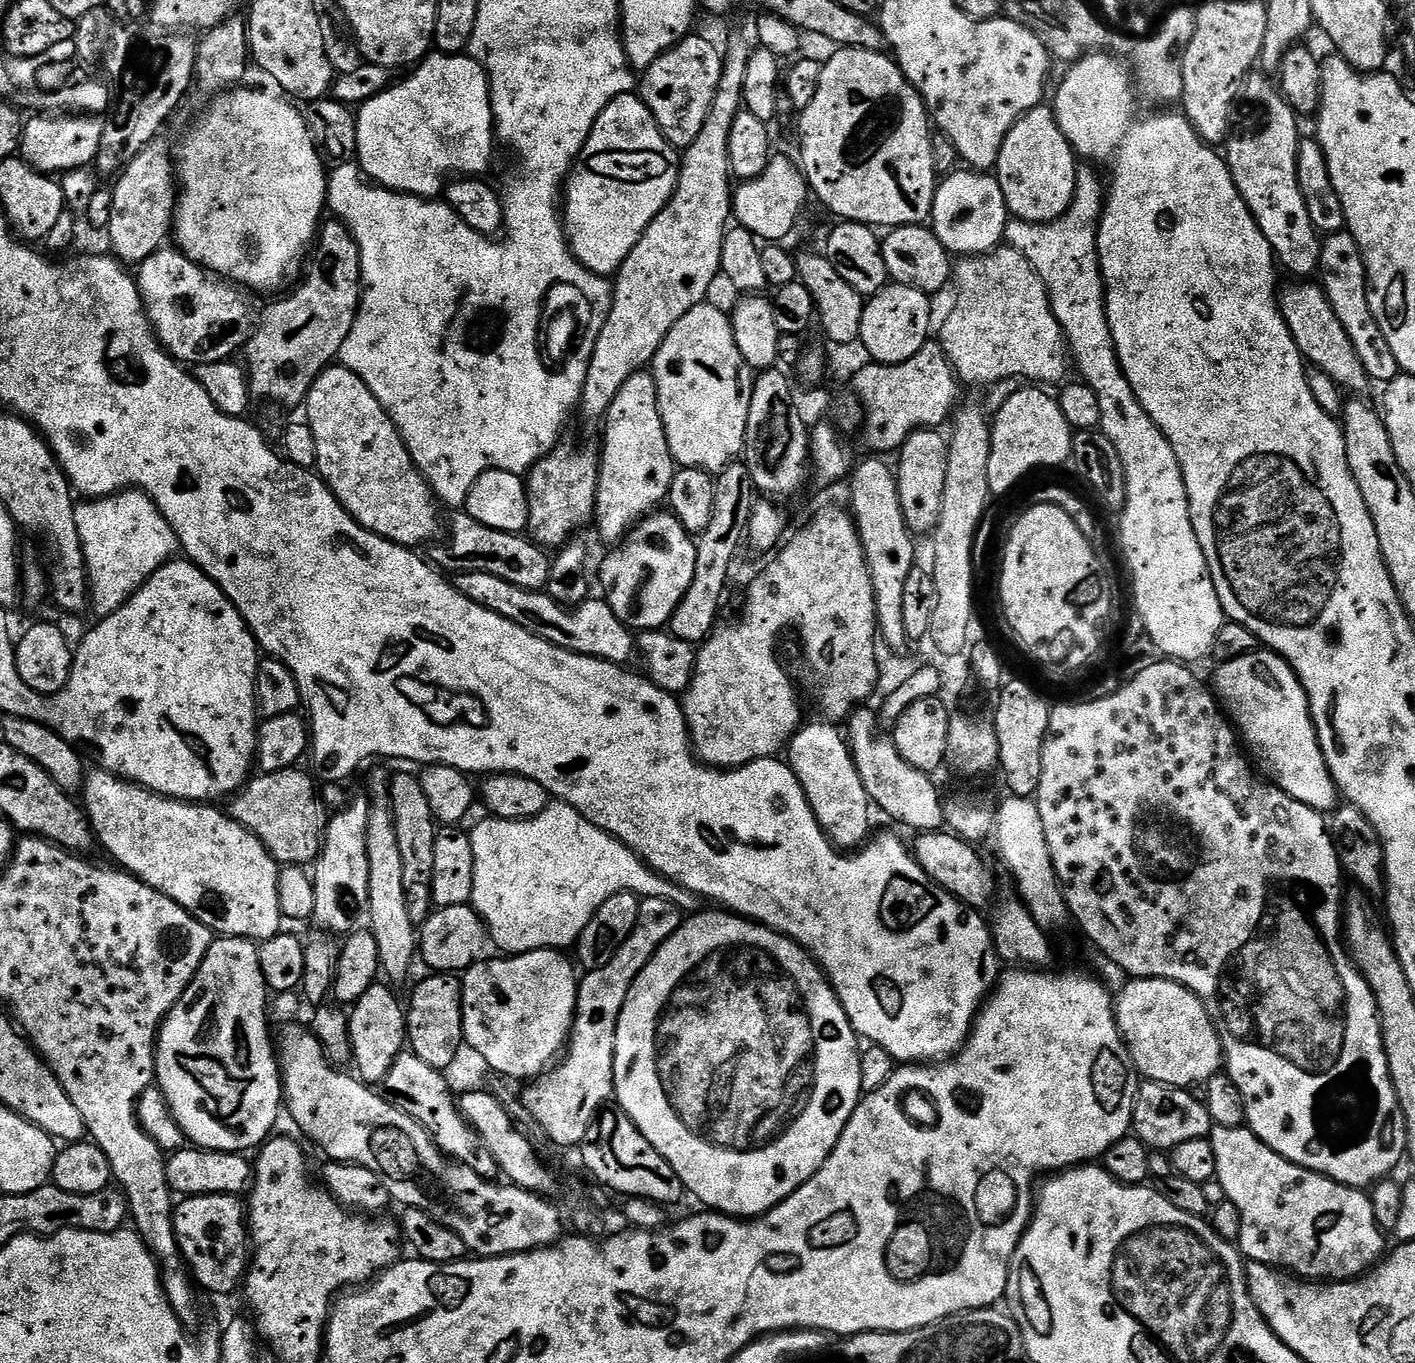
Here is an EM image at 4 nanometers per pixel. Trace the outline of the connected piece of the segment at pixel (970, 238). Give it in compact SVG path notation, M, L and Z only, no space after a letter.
M953 170L937 183L930 227L953 257L983 256L1001 247L1010 213L995 175L984 170Z

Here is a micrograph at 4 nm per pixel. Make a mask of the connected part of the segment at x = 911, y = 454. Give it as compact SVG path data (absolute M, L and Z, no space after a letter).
M921 430L910 434L910 438L898 449L900 469L894 475L900 490L900 505L906 526L914 534L928 534L935 529L942 514L942 494L946 490L948 473L949 441L940 437L936 430Z

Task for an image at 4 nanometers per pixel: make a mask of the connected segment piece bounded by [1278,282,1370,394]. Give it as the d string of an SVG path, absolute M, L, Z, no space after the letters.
M1316 282L1292 283L1296 284L1279 293L1278 303L1282 318L1301 356L1311 367L1330 374L1330 378L1334 378L1334 382L1339 384L1341 389L1349 393L1352 391L1352 394L1364 394L1370 387L1368 375L1366 370L1362 370L1362 361L1354 351L1354 342L1350 342L1350 334L1342 330L1342 322L1338 322L1338 314L1334 314L1334 306L1330 306L1323 287Z

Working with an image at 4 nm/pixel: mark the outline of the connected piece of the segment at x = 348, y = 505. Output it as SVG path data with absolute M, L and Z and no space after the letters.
M329 366L310 386L308 398L302 408L303 411L308 411L306 422L314 434L314 446L318 450L315 471L356 522L403 548L416 550L421 547L419 544L431 545L440 532L441 505L432 487L428 485L427 478L410 458L394 422L386 414L378 398L370 394L366 382L362 382L362 378L358 378L358 374L354 374L349 368Z

